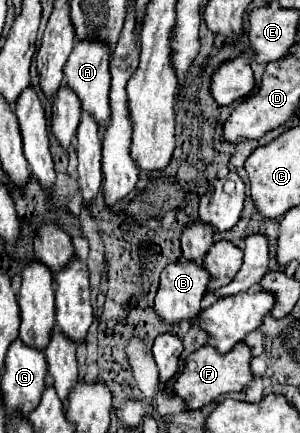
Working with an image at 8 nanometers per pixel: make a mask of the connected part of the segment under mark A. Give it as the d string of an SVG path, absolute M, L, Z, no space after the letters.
M82 40L74 44L72 54L68 56L68 62L64 66L64 78L66 84L76 92L76 96L82 102L82 110L90 112L98 124L104 128L110 118L110 104L108 104L108 92L110 92L110 72L108 72L108 60L110 60L110 48L104 48L104 44L96 44L90 40Z

